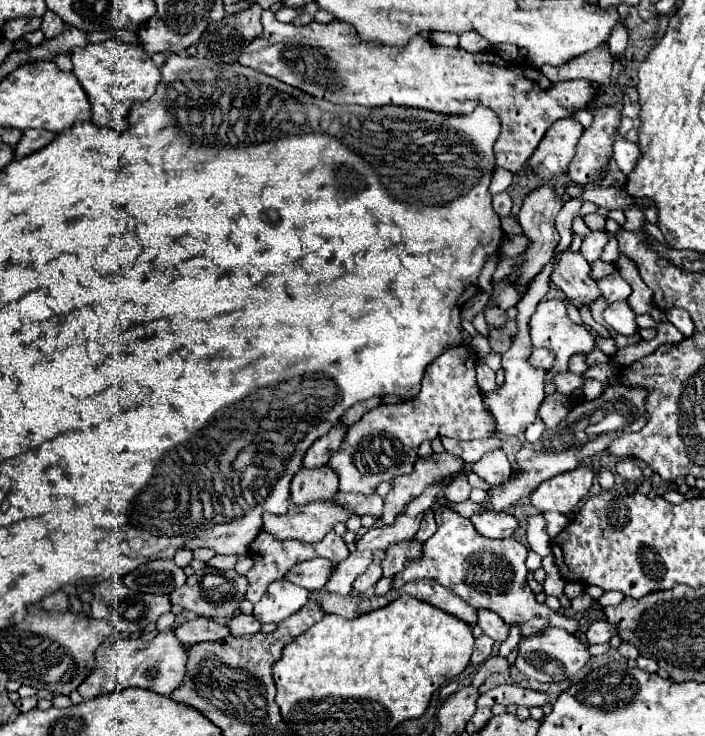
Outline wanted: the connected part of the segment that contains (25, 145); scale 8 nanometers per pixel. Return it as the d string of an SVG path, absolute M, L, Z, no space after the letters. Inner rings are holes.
M40 129L24 131L24 135L22 135L22 139L20 139L20 143L16 145L16 151L14 151L16 159L22 159L22 157L46 147L48 143L54 141L54 137L56 137L56 133L52 133L52 131L40 131Z

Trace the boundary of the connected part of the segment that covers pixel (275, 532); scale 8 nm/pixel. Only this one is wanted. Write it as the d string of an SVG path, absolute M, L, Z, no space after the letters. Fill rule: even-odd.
M314 501L304 507L292 505L284 515L266 513L264 531L274 539L298 539L304 543L320 541L338 521L346 521L352 513L336 503Z

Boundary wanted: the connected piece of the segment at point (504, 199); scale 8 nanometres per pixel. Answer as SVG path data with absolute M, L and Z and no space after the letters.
M506 191L494 195L492 197L492 207L494 207L498 217L508 217L510 211L512 211L512 199L510 199L510 195Z

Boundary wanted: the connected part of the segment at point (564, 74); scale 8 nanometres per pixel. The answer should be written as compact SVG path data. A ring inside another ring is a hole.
M608 43L604 47L596 47L596 51L588 51L584 55L578 55L576 59L570 59L568 63L562 63L560 67L542 65L540 71L550 81L568 81L568 79L590 79L592 83L602 85L610 79L612 71L612 53Z

